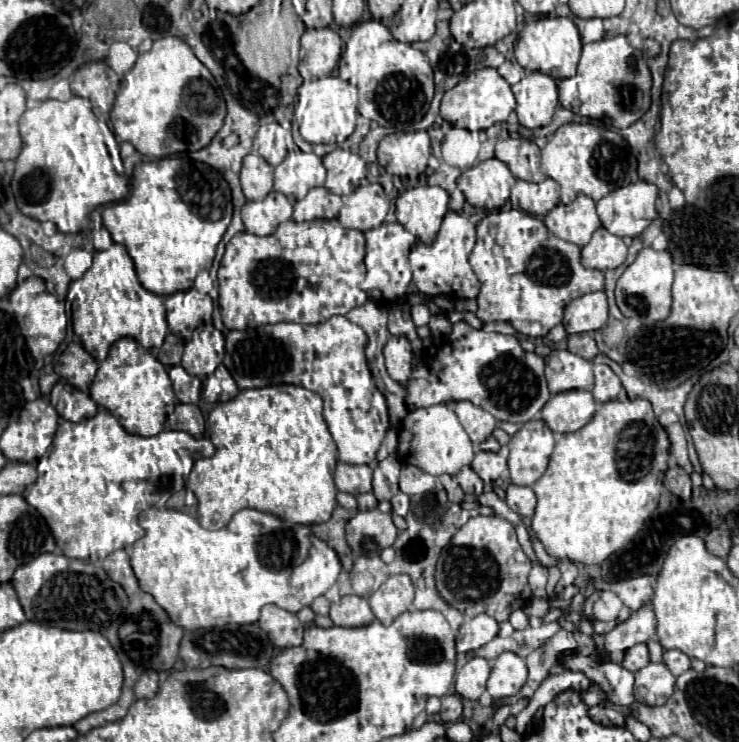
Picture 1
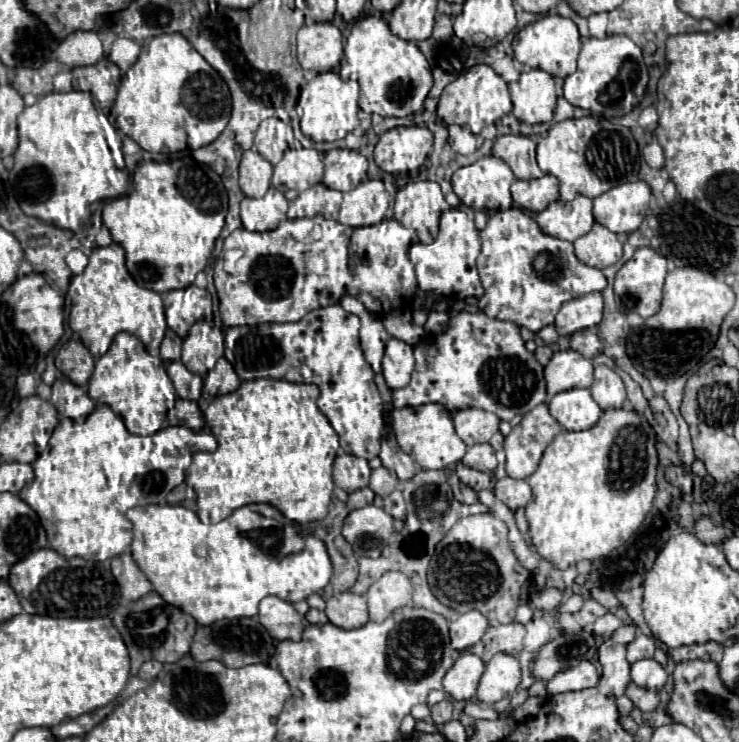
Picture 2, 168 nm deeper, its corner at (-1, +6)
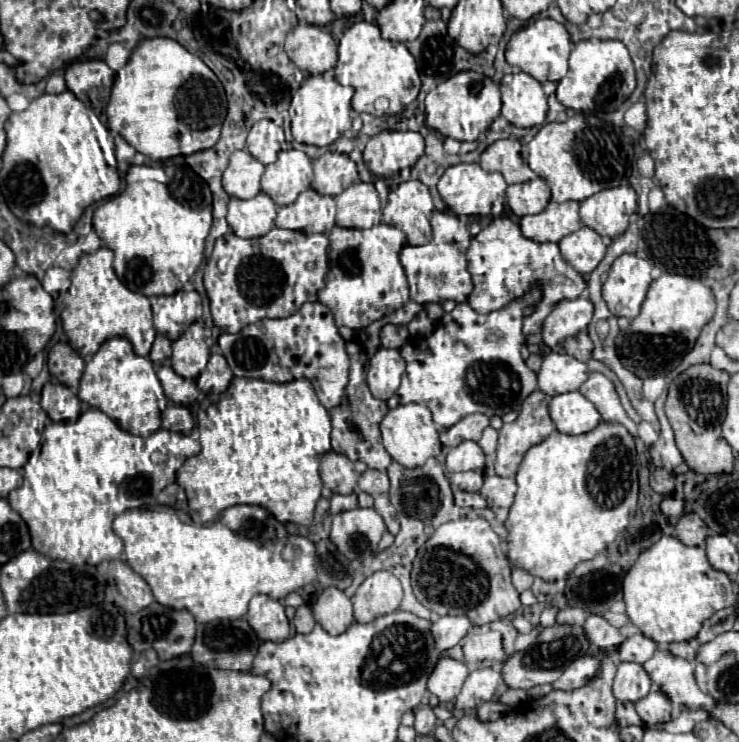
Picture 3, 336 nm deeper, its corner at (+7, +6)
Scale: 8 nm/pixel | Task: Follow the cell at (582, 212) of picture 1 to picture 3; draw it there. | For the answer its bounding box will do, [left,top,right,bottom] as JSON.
[520,202,580,242]

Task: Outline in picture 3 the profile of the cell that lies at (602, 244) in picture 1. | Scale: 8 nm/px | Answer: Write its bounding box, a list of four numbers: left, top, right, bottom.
[558,226,606,274]

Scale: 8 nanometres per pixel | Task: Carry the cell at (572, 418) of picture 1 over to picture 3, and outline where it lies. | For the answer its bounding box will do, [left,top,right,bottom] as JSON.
[550,392,602,434]

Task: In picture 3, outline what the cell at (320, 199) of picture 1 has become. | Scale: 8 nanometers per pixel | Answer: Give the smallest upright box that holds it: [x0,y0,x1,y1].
[274,190,336,232]

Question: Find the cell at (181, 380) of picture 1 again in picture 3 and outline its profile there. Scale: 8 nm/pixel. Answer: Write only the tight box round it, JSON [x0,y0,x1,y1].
[158,366,200,404]

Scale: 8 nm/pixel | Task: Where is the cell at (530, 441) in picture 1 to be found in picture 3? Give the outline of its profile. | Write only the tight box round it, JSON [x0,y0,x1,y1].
[496,390,556,476]

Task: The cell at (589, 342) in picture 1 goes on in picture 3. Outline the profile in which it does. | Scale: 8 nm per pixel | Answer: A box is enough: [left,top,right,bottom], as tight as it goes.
[564,332,592,362]

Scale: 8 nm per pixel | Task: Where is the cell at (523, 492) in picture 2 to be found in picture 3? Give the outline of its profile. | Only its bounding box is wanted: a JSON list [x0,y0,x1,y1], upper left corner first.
[480,476,516,506]

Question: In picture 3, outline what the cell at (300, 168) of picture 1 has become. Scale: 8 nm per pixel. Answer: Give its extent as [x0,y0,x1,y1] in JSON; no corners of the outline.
[262,150,312,206]

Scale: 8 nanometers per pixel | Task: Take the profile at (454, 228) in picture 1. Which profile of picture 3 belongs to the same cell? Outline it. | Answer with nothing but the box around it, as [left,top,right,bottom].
[400,212,472,304]

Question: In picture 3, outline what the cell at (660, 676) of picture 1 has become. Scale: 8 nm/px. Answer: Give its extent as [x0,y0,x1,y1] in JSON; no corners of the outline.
[614,662,652,702]

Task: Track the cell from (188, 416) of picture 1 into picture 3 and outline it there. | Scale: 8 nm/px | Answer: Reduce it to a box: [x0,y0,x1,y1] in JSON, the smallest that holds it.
[161,402,194,434]

